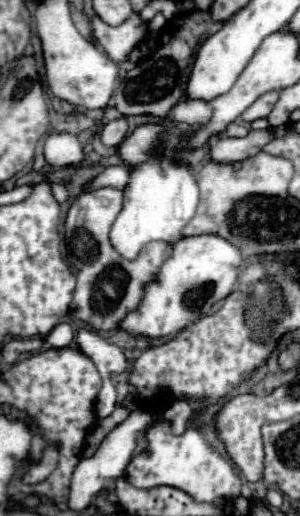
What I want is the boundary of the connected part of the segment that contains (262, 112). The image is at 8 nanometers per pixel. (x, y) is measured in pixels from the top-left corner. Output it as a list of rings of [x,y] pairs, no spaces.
[[[268,92],[268,94],[262,94],[244,114],[242,114],[242,120],[244,122],[254,122],[258,118],[268,118],[268,114],[272,112],[274,104],[278,102],[278,92]]]

